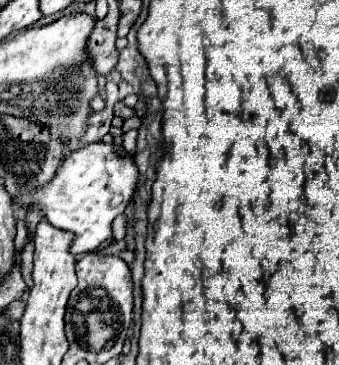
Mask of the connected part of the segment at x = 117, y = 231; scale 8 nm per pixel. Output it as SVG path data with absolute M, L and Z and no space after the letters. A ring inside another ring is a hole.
M120 214L112 223L113 240L118 241L126 236L128 229L128 218L125 214Z

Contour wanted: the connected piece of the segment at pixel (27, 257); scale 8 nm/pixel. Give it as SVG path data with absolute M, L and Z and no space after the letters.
M28 241L22 251L22 277L28 287L32 287L32 253L34 253L34 243Z

